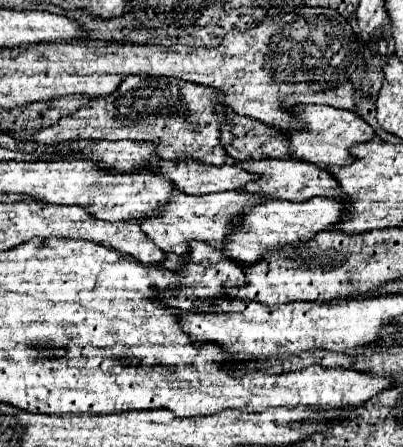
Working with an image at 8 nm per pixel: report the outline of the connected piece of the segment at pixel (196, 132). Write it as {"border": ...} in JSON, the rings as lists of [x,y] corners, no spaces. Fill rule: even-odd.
{"border":[[[127,77],[119,89],[105,97],[95,97],[89,101],[87,107],[81,107],[73,117],[65,117],[65,121],[59,121],[53,125],[53,129],[41,129],[37,133],[37,141],[45,145],[59,145],[67,141],[83,141],[83,139],[131,139],[131,141],[149,141],[157,147],[157,155],[161,159],[193,159],[203,161],[207,165],[225,165],[227,153],[221,149],[221,135],[219,125],[225,119],[225,105],[217,105],[215,93],[209,93],[209,89],[201,89],[201,85],[177,81],[173,77]]]}

